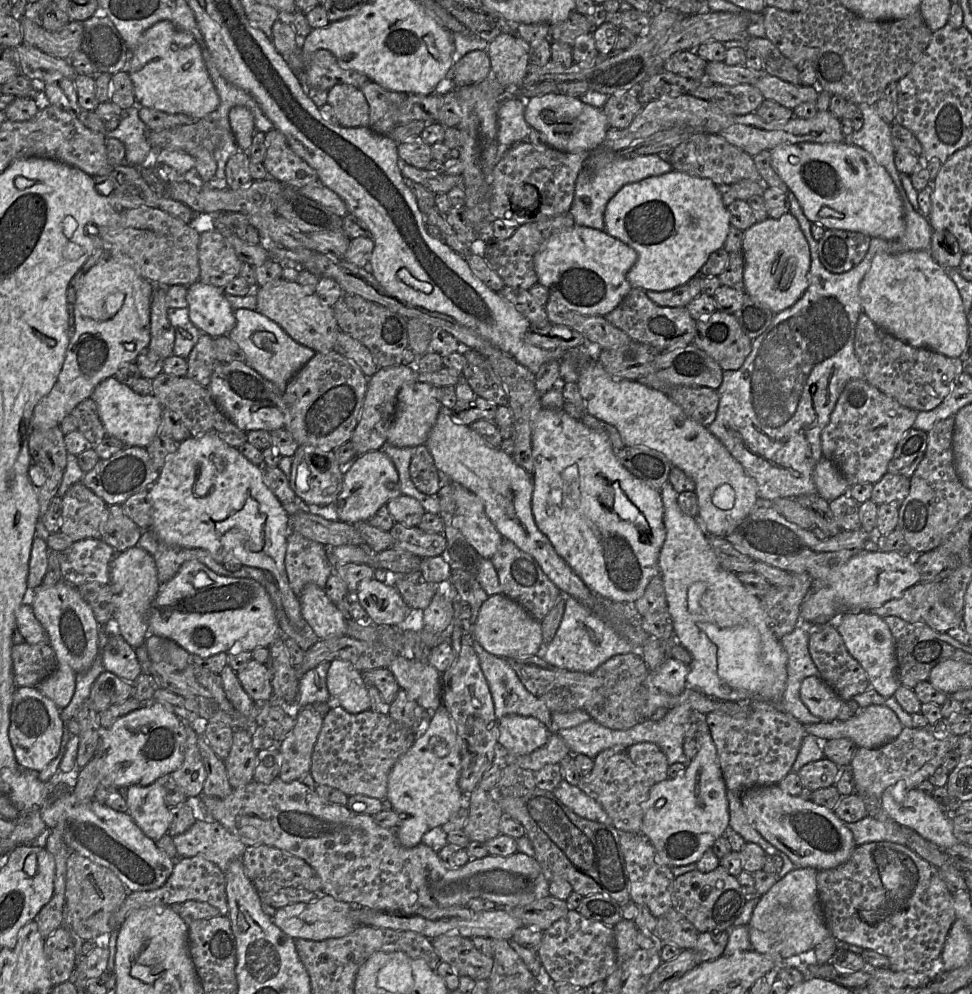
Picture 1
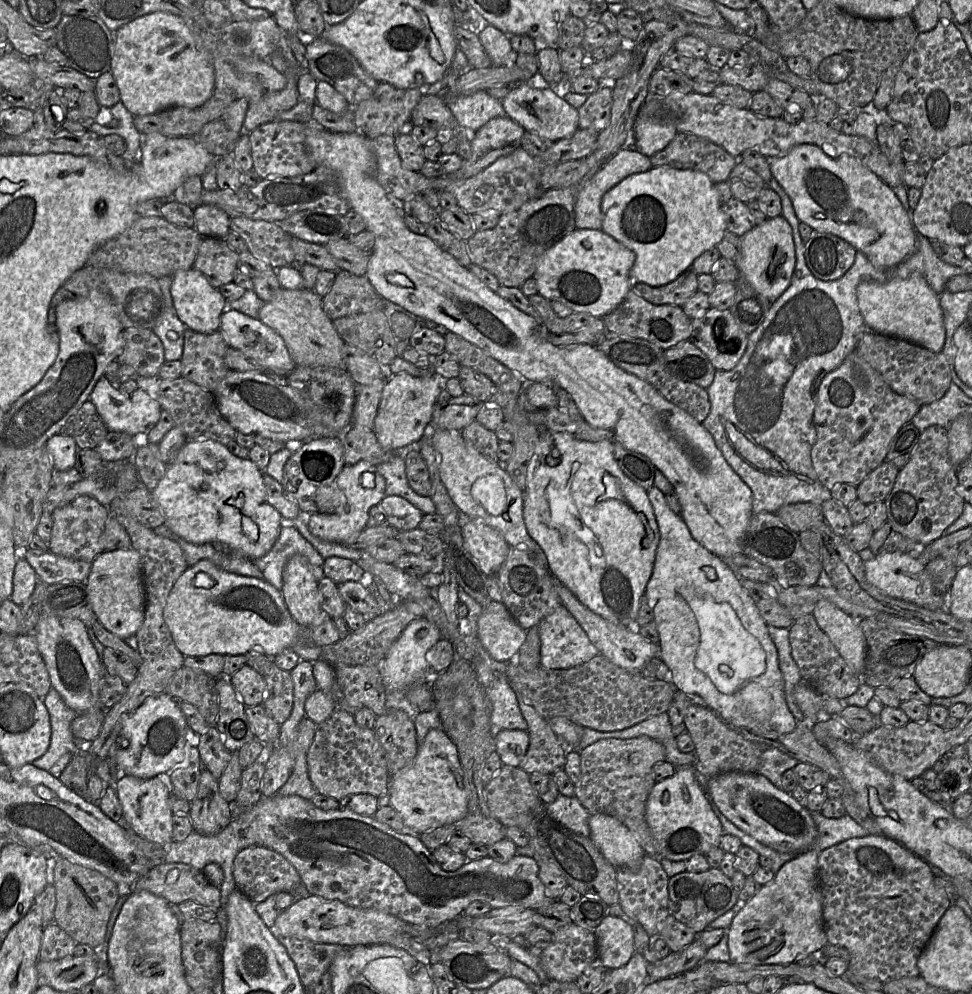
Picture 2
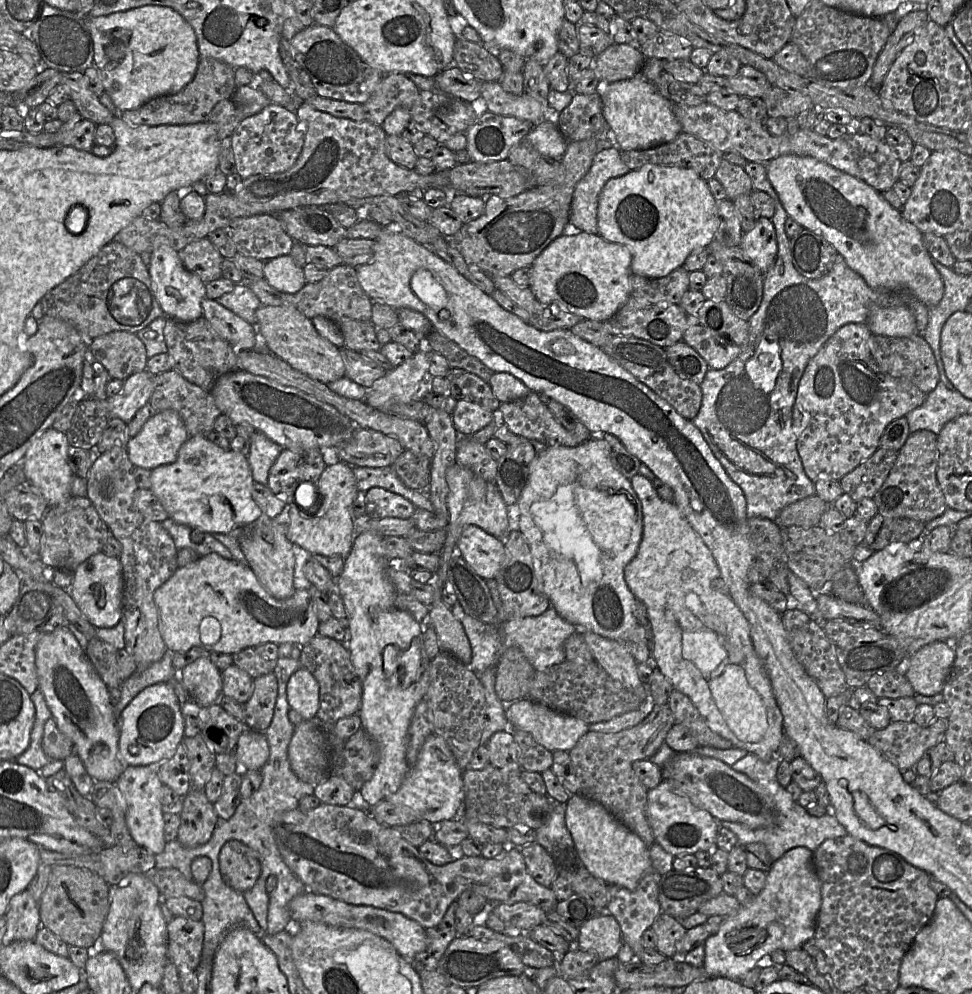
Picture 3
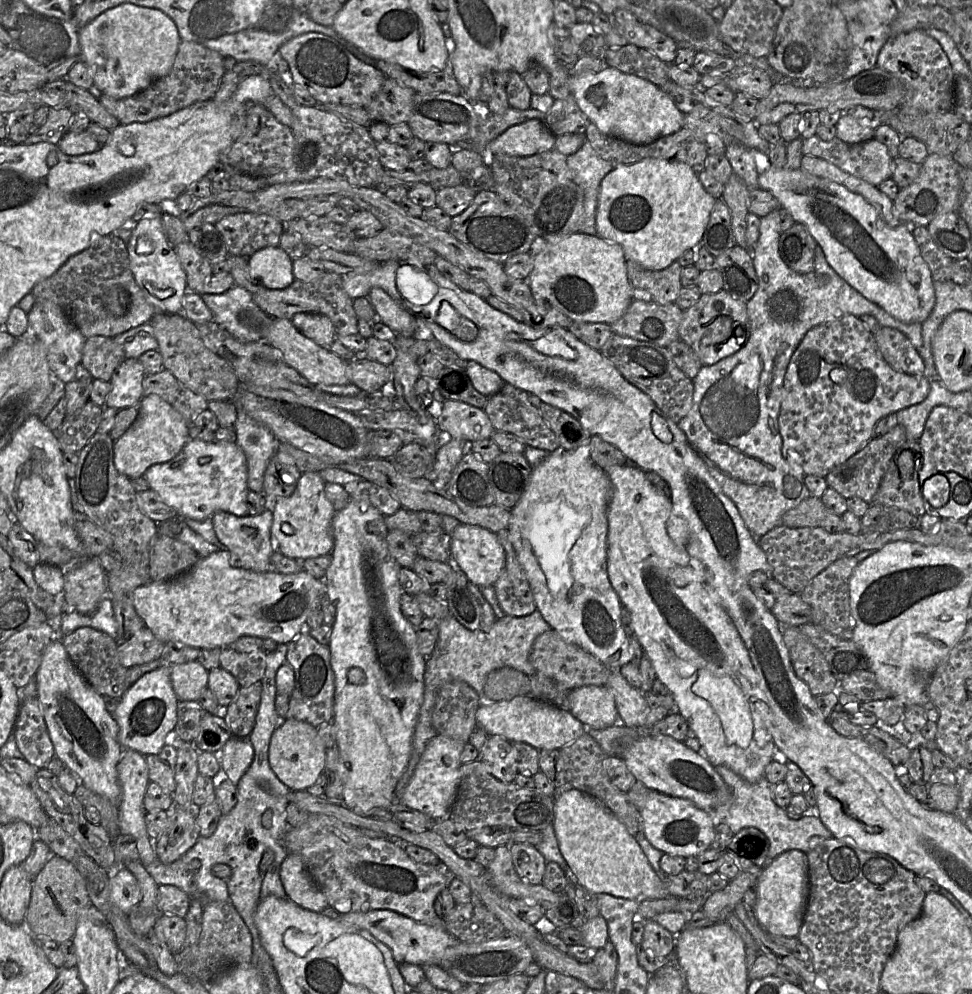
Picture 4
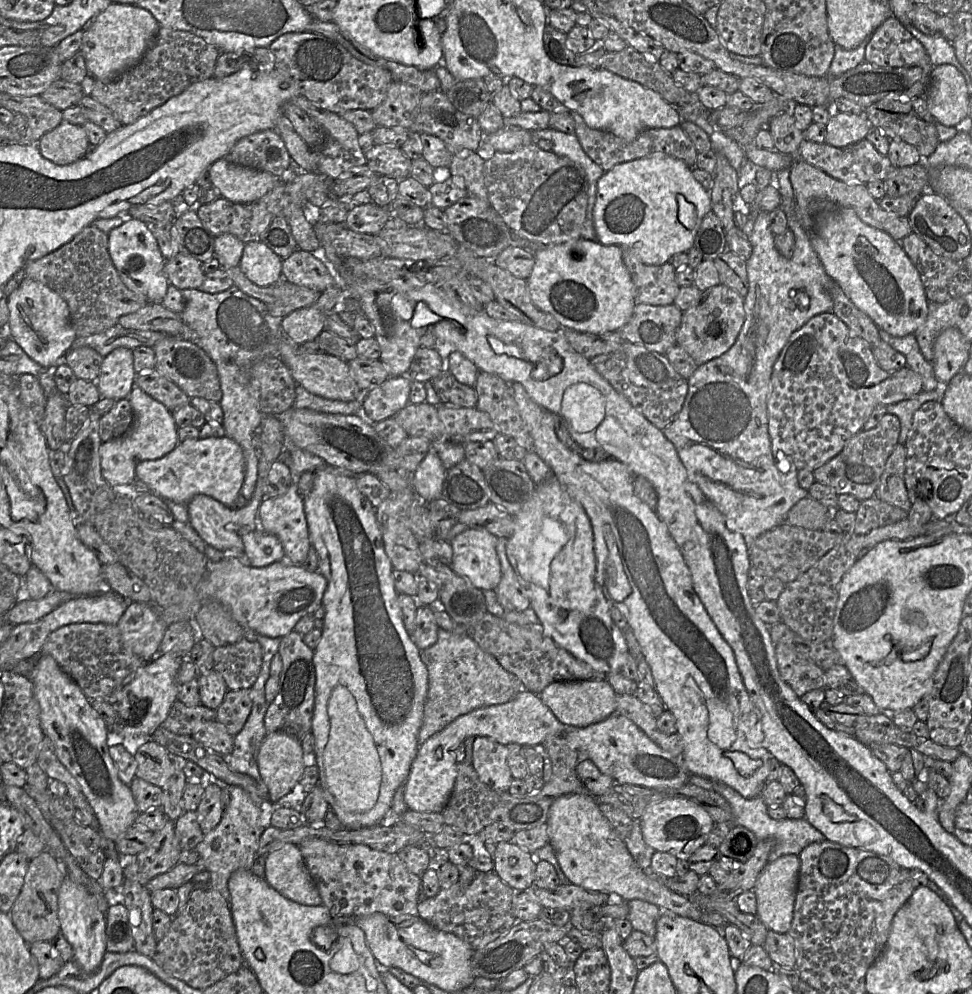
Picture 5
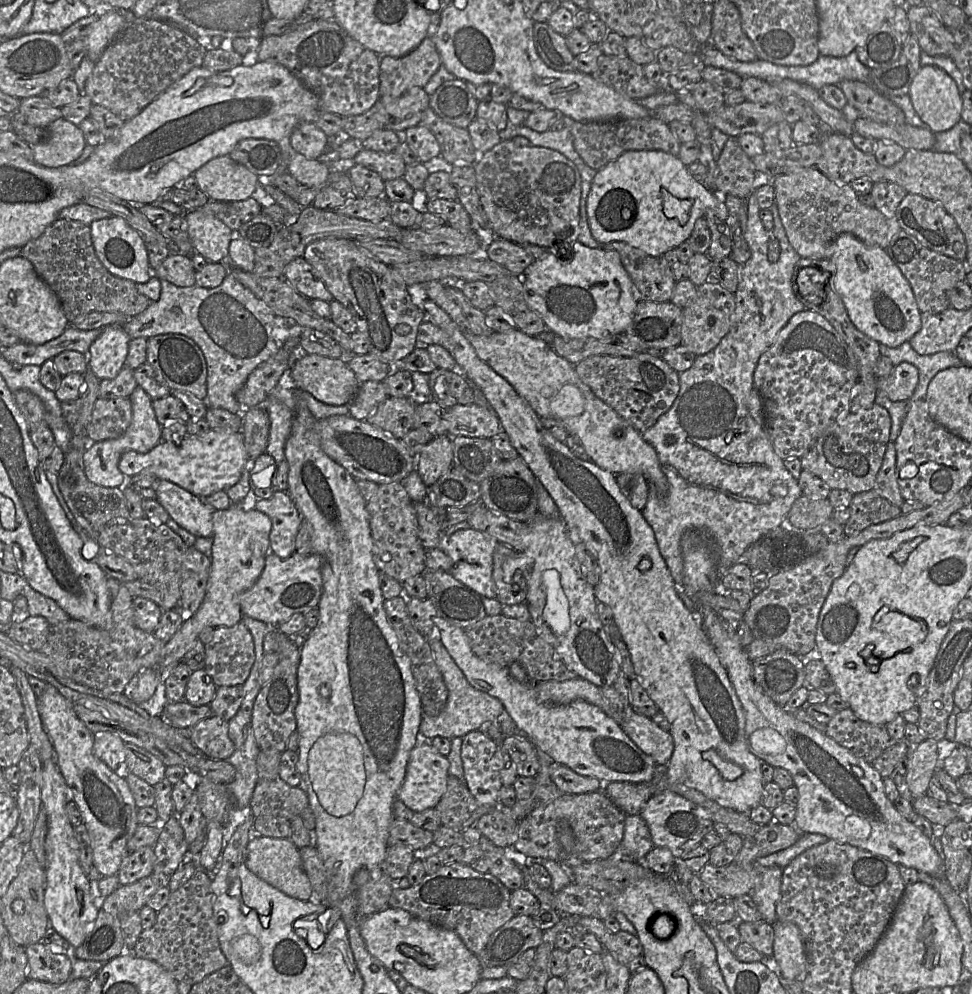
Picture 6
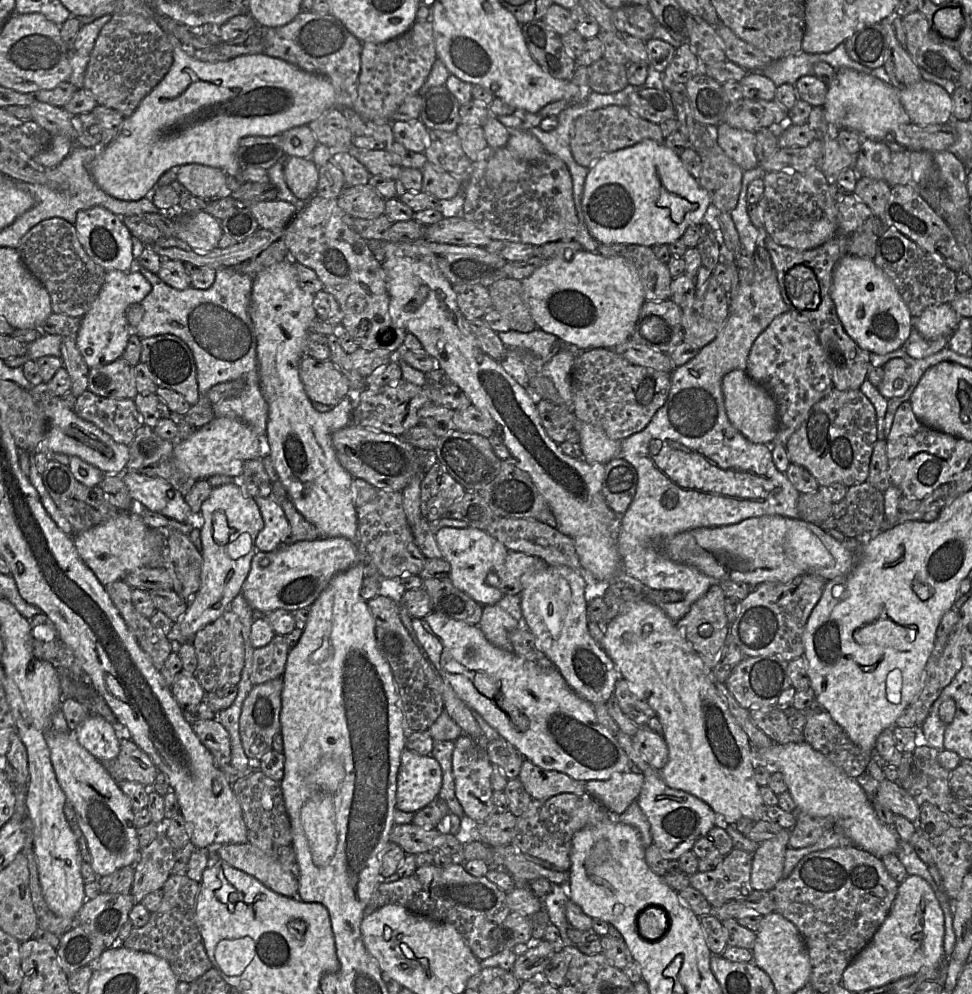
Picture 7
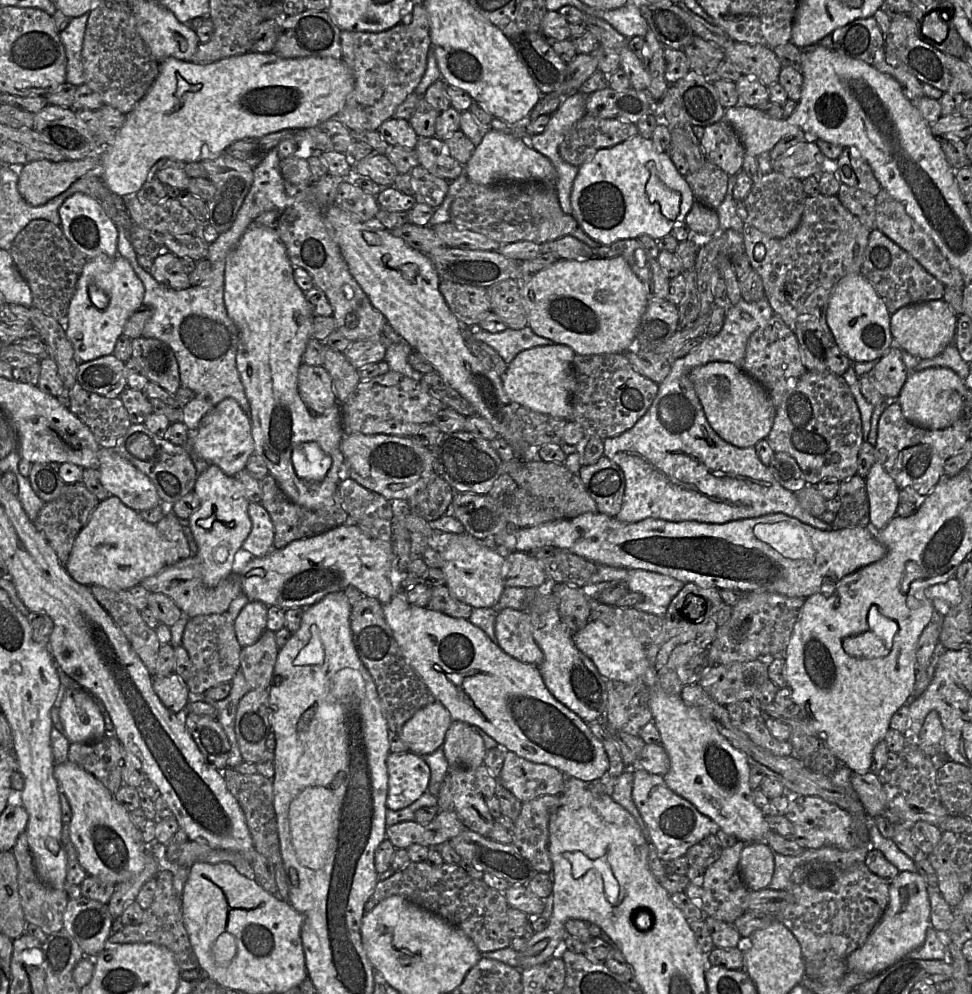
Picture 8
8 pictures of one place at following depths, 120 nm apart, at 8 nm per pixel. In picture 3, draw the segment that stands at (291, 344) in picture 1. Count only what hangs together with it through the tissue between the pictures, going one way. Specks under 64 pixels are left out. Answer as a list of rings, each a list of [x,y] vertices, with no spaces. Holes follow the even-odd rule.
[[[205,298],[201,306],[202,317],[235,350],[258,350],[260,338],[255,324],[246,322],[216,300]]]

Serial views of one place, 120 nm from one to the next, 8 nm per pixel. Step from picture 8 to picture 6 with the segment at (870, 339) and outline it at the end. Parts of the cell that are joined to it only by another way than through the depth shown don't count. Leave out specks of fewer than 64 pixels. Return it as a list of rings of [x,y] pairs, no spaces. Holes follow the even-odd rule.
[[[850,233],[837,236],[830,260],[834,265],[834,289],[853,324],[864,334],[888,347],[909,341],[921,328],[921,312],[908,280],[885,248],[870,246]]]

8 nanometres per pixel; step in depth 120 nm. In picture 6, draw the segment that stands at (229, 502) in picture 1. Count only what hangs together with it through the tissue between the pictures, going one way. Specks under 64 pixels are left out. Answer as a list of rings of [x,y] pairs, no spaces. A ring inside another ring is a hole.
[[[209,429],[197,435],[188,435],[179,444],[159,442],[147,453],[125,452],[119,460],[119,470],[132,477],[142,470],[150,470],[157,479],[171,481],[199,497],[225,491],[235,485],[247,468],[248,453],[242,432]]]

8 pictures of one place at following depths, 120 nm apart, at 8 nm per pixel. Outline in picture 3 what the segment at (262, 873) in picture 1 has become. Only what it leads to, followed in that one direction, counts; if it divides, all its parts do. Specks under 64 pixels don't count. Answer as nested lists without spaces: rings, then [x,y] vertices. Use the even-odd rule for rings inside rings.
[[[237,840],[223,845],[219,865],[225,883],[241,894],[255,885],[262,868],[259,853]]]

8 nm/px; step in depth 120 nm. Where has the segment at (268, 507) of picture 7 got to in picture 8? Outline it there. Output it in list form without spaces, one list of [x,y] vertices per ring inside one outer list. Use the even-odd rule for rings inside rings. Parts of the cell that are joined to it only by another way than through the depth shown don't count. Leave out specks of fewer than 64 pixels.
[[[249,503],[248,514],[252,528],[242,544],[242,549],[251,553],[253,557],[264,557],[274,550],[274,527],[271,518],[260,503]]]

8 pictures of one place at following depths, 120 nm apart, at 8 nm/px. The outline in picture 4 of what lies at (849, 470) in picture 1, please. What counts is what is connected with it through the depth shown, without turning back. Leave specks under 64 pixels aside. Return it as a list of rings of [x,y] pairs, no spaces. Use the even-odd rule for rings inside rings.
[[[844,315],[824,322],[806,333],[784,375],[778,415],[782,454],[791,466],[800,465],[805,475],[825,477],[867,445],[881,418],[922,402],[929,389],[926,376],[898,372],[882,358],[874,334],[858,317]]]

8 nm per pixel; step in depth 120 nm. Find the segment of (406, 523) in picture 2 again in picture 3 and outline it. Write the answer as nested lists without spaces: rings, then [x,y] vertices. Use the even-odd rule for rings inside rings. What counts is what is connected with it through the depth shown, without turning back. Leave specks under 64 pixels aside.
[[[374,487],[365,492],[365,509],[366,516],[372,519],[410,519],[416,507],[401,495]]]

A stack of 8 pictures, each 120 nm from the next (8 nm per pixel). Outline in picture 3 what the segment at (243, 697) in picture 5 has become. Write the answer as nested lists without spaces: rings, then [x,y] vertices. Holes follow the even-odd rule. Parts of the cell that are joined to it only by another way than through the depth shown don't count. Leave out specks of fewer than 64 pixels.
[[[269,672],[254,679],[254,690],[250,699],[244,703],[245,719],[244,724],[247,729],[264,732],[270,725],[275,704],[278,696],[278,681],[273,672]]]

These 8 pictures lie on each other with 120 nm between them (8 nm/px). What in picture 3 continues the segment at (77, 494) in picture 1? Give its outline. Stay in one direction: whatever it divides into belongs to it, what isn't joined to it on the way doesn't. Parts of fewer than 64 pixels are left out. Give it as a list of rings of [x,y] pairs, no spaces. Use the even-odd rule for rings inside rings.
[[[71,496],[65,502],[48,510],[43,522],[41,562],[51,569],[74,570],[87,558],[101,551],[109,529],[96,508],[86,496]]]

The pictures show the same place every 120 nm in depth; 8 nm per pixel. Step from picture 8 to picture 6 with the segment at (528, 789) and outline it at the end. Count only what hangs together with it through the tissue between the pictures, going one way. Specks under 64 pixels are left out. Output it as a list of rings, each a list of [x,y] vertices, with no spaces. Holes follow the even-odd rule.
[[[553,762],[549,775],[555,785],[565,794],[582,794],[599,791],[603,782],[595,777],[583,776],[569,767]]]

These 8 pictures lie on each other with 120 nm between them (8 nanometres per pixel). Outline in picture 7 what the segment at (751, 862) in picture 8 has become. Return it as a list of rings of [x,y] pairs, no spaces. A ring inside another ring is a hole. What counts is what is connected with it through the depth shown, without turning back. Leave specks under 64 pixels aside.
[[[782,829],[774,839],[763,841],[752,853],[750,883],[753,890],[771,891],[783,878],[789,837],[789,831]]]

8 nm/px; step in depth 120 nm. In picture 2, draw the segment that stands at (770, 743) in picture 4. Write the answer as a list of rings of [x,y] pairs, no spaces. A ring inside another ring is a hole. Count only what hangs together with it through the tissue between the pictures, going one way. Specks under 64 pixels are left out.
[[[654,485],[647,489],[660,532],[660,541],[652,575],[644,597],[653,610],[659,633],[661,660],[669,667],[672,682],[685,694],[700,696],[705,706],[729,725],[745,729],[792,732],[797,721],[790,712],[784,695],[778,652],[769,626],[740,579],[724,559],[709,551],[691,534],[687,524],[668,505],[665,494]]]

